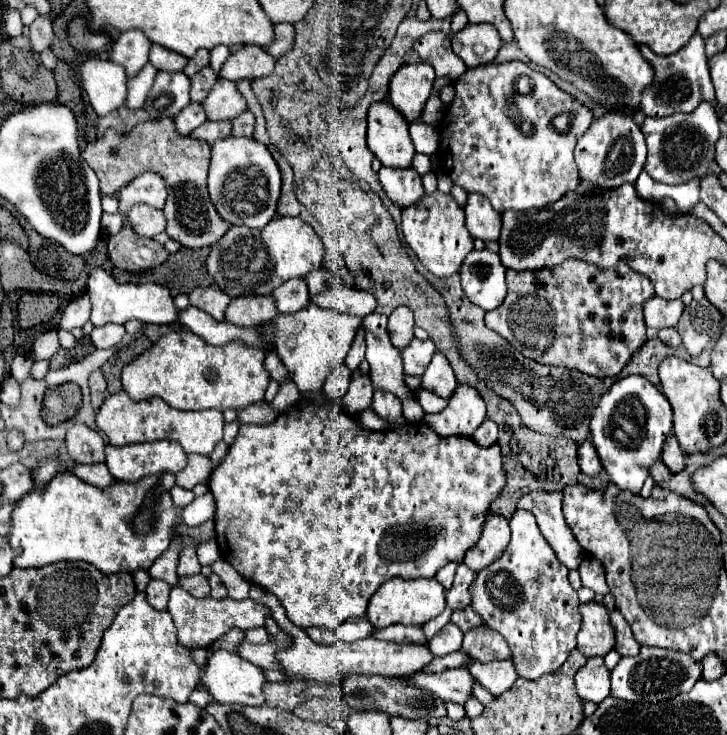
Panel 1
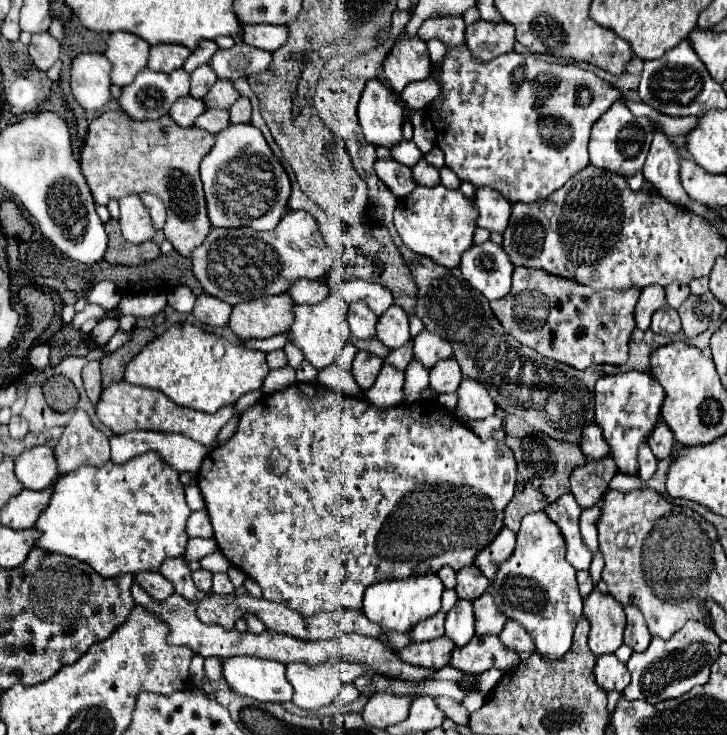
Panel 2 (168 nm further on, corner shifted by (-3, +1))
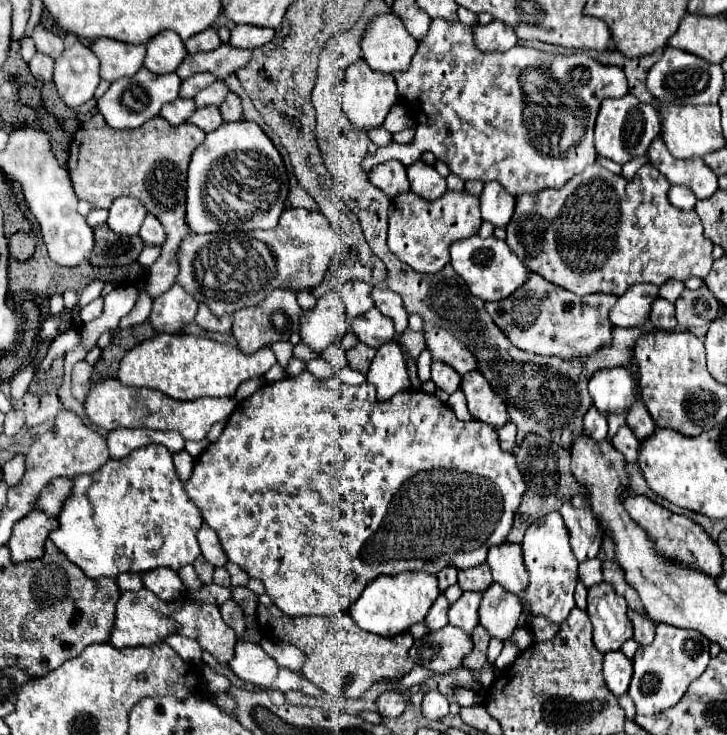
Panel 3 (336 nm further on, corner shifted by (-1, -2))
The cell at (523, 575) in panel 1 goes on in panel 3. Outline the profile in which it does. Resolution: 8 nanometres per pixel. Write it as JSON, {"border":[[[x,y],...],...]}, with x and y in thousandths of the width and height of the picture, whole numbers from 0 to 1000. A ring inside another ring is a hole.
{"border":[[[758,697],[730,713],[719,732],[719,759],[728,778],[728,797],[722,803],[722,819],[730,824],[733,835],[744,835],[766,849],[772,849],[783,833],[791,827],[788,805],[794,795],[794,759],[783,743],[783,721],[769,697]]]}

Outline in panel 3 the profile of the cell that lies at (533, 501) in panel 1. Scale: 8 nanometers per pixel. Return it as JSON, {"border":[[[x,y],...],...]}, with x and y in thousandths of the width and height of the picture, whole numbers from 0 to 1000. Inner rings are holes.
{"border":[[[783,683],[772,688],[772,702],[785,727],[785,746],[796,765],[818,759],[824,754],[829,729],[824,724],[821,707],[807,691],[788,691]]]}

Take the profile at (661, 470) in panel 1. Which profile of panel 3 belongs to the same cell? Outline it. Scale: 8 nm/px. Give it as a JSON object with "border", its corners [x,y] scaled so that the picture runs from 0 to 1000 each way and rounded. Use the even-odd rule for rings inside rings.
{"border":[[[854,580],[849,585],[849,590],[843,593],[843,607],[860,618],[862,631],[873,631],[876,629],[876,610],[879,610],[879,599],[873,596],[873,590],[865,585],[865,580]]]}

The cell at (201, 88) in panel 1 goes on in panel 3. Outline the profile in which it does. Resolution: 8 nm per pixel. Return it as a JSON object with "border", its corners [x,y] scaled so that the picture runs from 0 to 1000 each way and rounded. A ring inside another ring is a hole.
{"border":[[[276,98],[276,101],[268,101],[257,109],[252,109],[249,122],[246,122],[246,133],[265,133],[274,122],[285,120],[293,109],[298,109],[298,103],[287,101],[287,98]]]}

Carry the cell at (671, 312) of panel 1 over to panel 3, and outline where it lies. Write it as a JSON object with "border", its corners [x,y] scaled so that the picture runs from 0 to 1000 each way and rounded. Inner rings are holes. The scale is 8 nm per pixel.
{"border":[[[879,386],[868,389],[857,403],[849,405],[843,422],[838,422],[838,435],[846,444],[876,444],[893,433],[895,414],[906,403],[906,389]]]}

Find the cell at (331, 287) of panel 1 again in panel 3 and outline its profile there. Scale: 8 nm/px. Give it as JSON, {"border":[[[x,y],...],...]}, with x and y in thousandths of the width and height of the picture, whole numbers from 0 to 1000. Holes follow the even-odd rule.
{"border":[[[516,392],[516,395],[513,395],[513,408],[516,408],[516,416],[519,416],[532,433],[541,435],[543,449],[546,449],[549,454],[554,454],[554,452],[560,449],[560,433],[563,433],[563,427],[560,427],[560,422],[557,422],[557,416],[554,416],[554,411],[552,411],[552,403],[543,400],[543,397],[535,395],[535,392]]]}

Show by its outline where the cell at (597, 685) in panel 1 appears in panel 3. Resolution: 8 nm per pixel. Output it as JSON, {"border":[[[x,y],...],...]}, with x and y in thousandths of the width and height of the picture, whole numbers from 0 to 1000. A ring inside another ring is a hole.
{"border":[[[854,884],[832,890],[829,920],[832,920],[835,936],[846,947],[860,944],[865,939],[865,928],[868,928],[868,920],[871,920],[871,898],[860,895],[860,890]]]}

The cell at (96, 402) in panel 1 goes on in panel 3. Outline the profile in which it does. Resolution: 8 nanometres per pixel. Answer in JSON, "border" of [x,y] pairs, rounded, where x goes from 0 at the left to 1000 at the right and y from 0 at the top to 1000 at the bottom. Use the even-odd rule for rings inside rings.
{"border":[[[117,490],[106,493],[100,498],[100,522],[98,522],[98,536],[103,544],[109,547],[117,547],[117,539],[120,533],[125,531],[125,506],[128,506],[128,498],[122,498]]]}

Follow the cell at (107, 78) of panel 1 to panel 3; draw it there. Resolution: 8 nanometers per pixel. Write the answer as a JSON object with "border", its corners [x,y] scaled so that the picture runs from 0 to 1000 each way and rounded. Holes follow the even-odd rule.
{"border":[[[109,54],[92,63],[87,76],[76,84],[73,117],[95,147],[106,147],[125,136],[136,109],[133,76]]]}

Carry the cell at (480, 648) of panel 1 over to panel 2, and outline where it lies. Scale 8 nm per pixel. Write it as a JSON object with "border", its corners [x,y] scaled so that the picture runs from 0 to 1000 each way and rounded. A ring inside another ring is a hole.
{"border":[[[697,845],[697,850],[686,861],[686,869],[697,883],[703,883],[708,888],[722,888],[722,886],[733,888],[733,883],[736,883],[725,859],[714,848],[706,848],[706,845]]]}

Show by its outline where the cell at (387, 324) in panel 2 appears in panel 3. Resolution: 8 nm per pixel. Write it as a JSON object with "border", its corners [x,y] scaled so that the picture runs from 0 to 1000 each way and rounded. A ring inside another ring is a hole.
{"border":[[[510,419],[497,427],[497,433],[483,438],[483,452],[494,460],[494,465],[510,473],[521,473],[527,465],[541,463],[543,446],[541,438],[535,438],[535,433],[530,433],[519,419]]]}

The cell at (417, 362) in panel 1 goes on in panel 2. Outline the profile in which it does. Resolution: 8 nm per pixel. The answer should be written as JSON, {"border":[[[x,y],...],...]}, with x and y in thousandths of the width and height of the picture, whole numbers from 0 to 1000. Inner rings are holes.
{"border":[[[587,448],[579,450],[574,459],[568,459],[565,467],[568,467],[568,488],[576,491],[585,502],[593,502],[604,488],[615,488],[623,480],[620,469],[609,459]]]}

